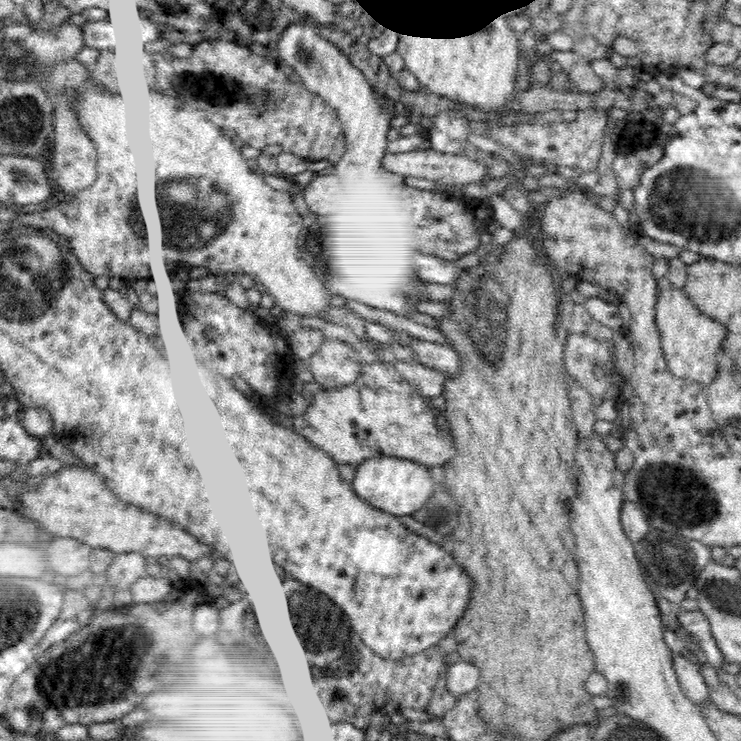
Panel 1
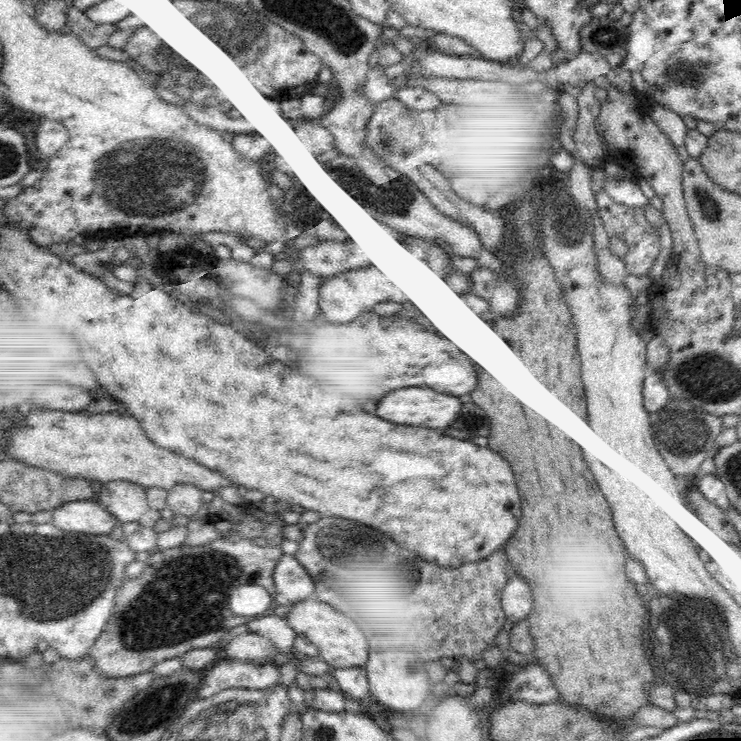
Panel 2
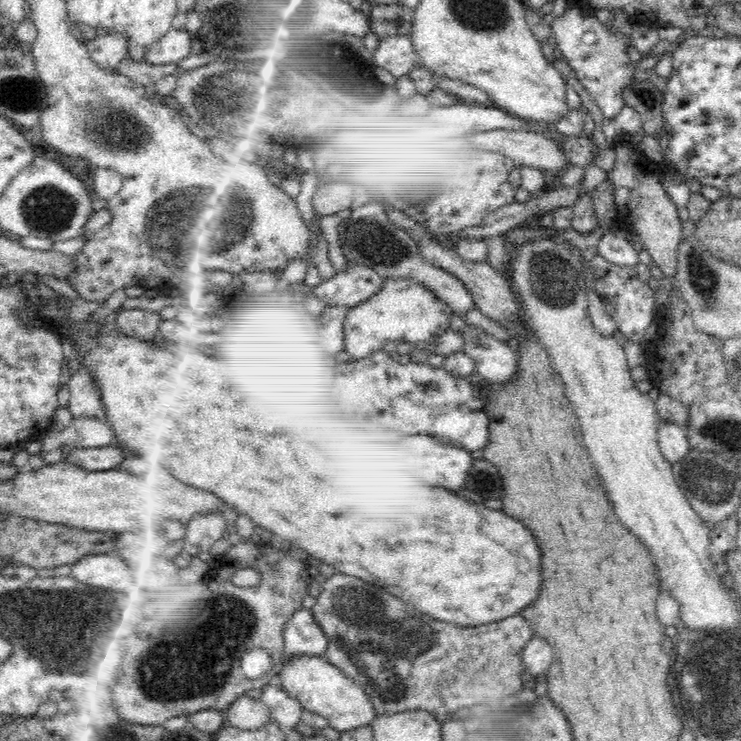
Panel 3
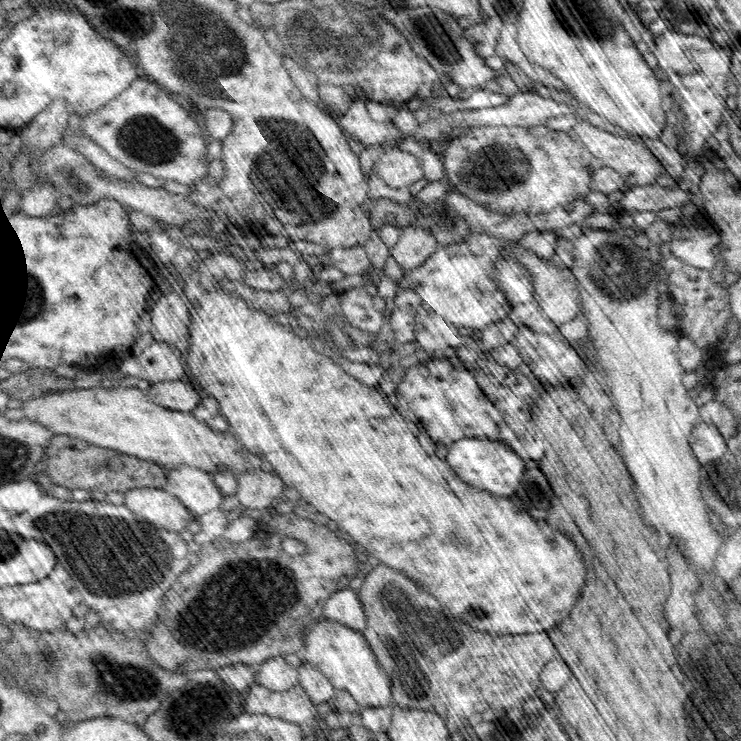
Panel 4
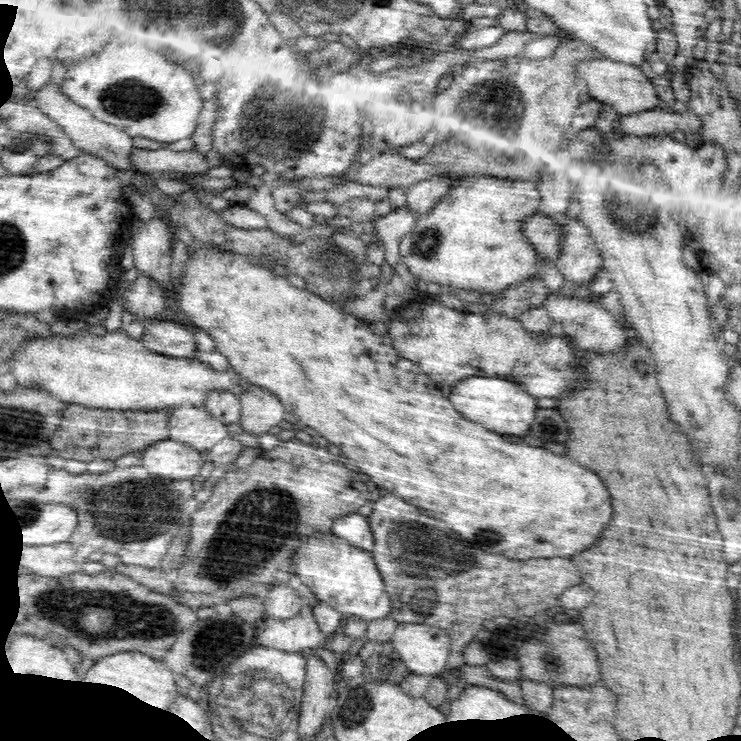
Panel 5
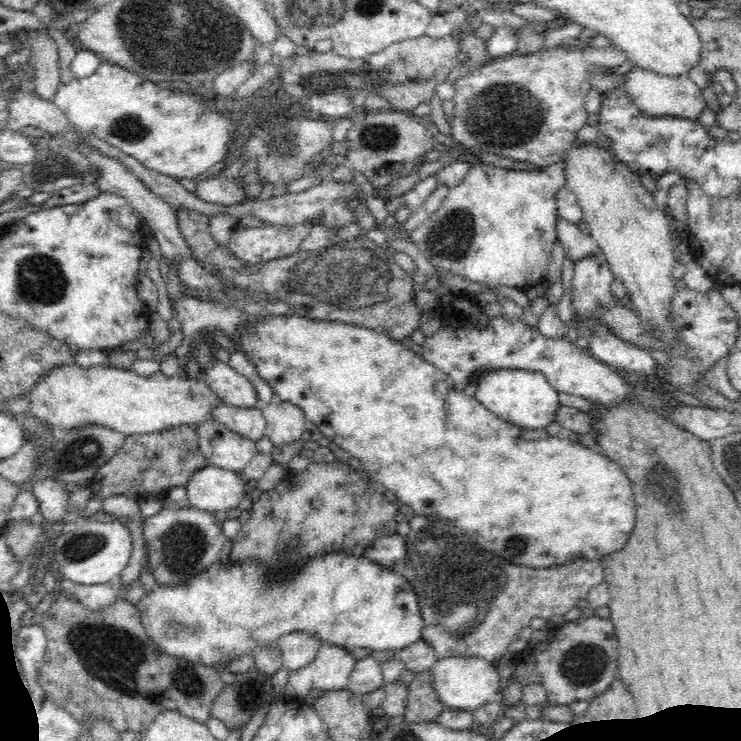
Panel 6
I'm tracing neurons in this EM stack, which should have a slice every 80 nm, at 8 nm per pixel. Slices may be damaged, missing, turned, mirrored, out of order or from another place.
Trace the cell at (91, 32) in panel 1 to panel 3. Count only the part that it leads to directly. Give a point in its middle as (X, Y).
(174, 47)

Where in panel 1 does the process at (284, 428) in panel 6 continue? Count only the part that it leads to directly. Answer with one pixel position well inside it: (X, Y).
(128, 568)

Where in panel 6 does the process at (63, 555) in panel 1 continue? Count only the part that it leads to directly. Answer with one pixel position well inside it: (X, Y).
(219, 446)

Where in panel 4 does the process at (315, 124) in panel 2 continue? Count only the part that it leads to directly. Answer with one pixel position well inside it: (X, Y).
(396, 168)

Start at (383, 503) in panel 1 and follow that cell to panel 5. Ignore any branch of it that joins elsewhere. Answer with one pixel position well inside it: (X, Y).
(499, 405)

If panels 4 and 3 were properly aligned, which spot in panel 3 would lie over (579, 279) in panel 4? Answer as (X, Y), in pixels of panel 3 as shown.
(519, 286)

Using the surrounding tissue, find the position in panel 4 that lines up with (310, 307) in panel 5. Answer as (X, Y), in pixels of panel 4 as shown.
(323, 372)

